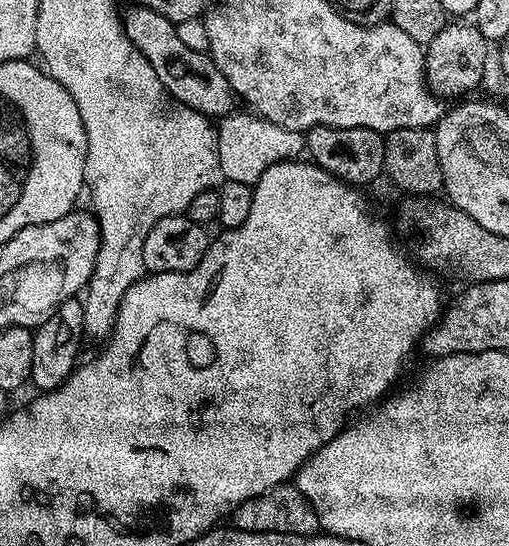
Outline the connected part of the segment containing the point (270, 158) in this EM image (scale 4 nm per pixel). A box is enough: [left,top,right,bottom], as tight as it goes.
[215,111,306,186]

